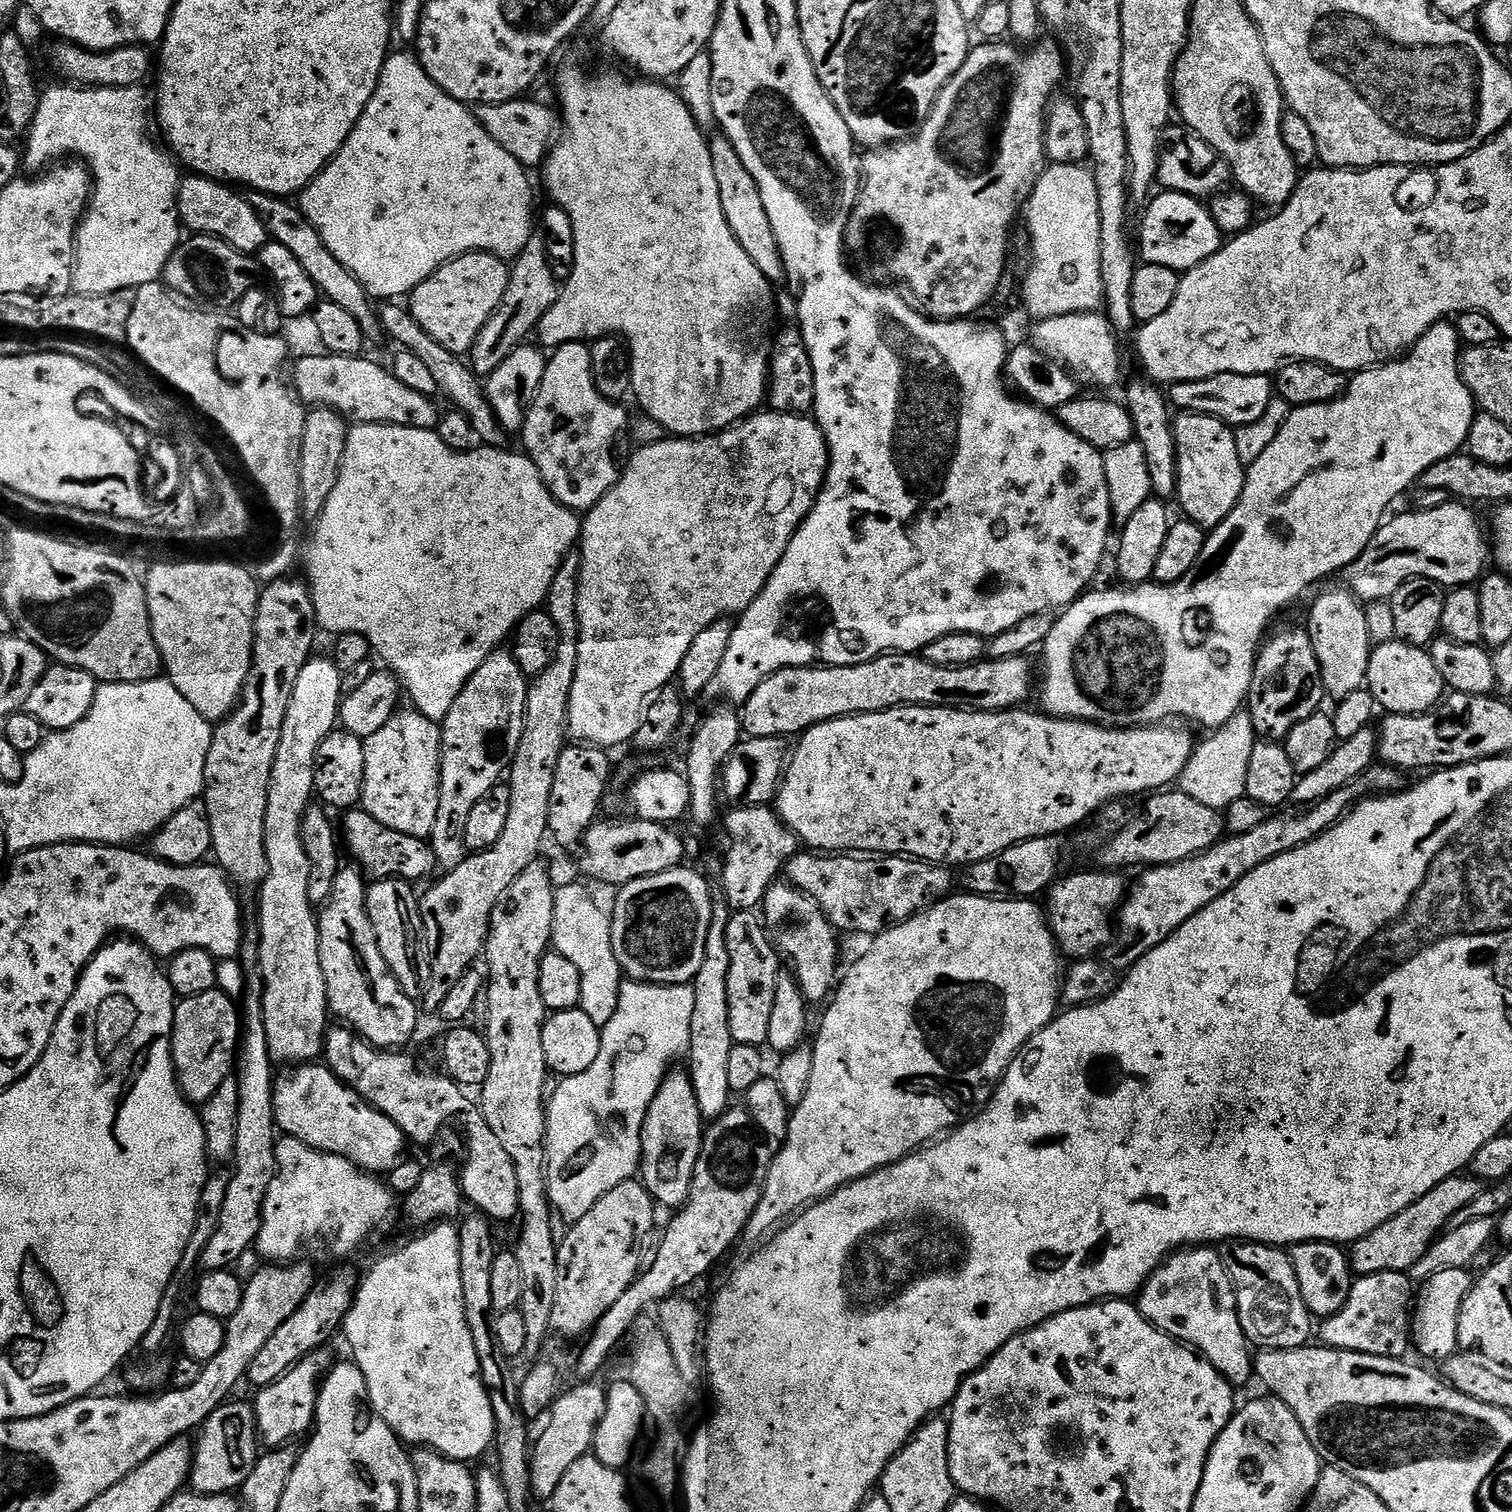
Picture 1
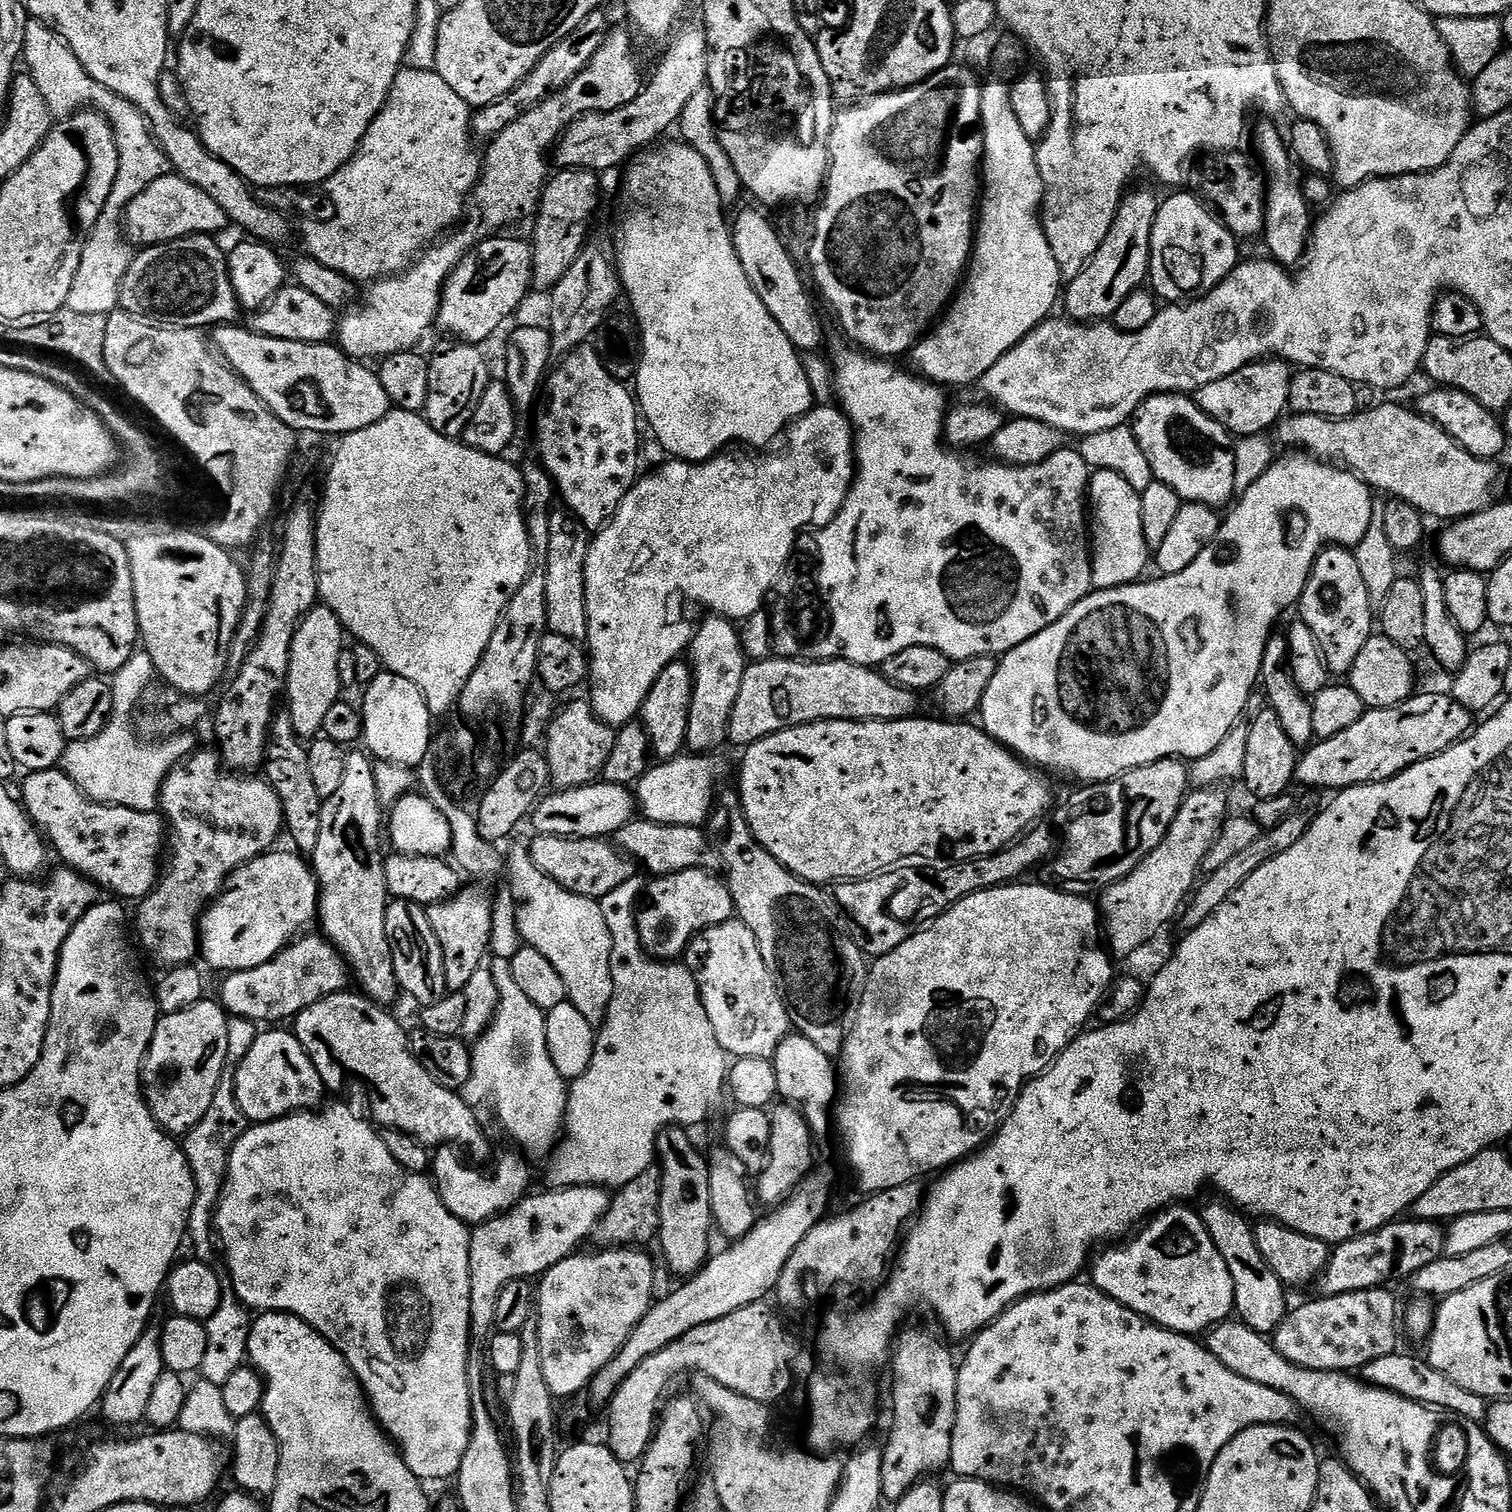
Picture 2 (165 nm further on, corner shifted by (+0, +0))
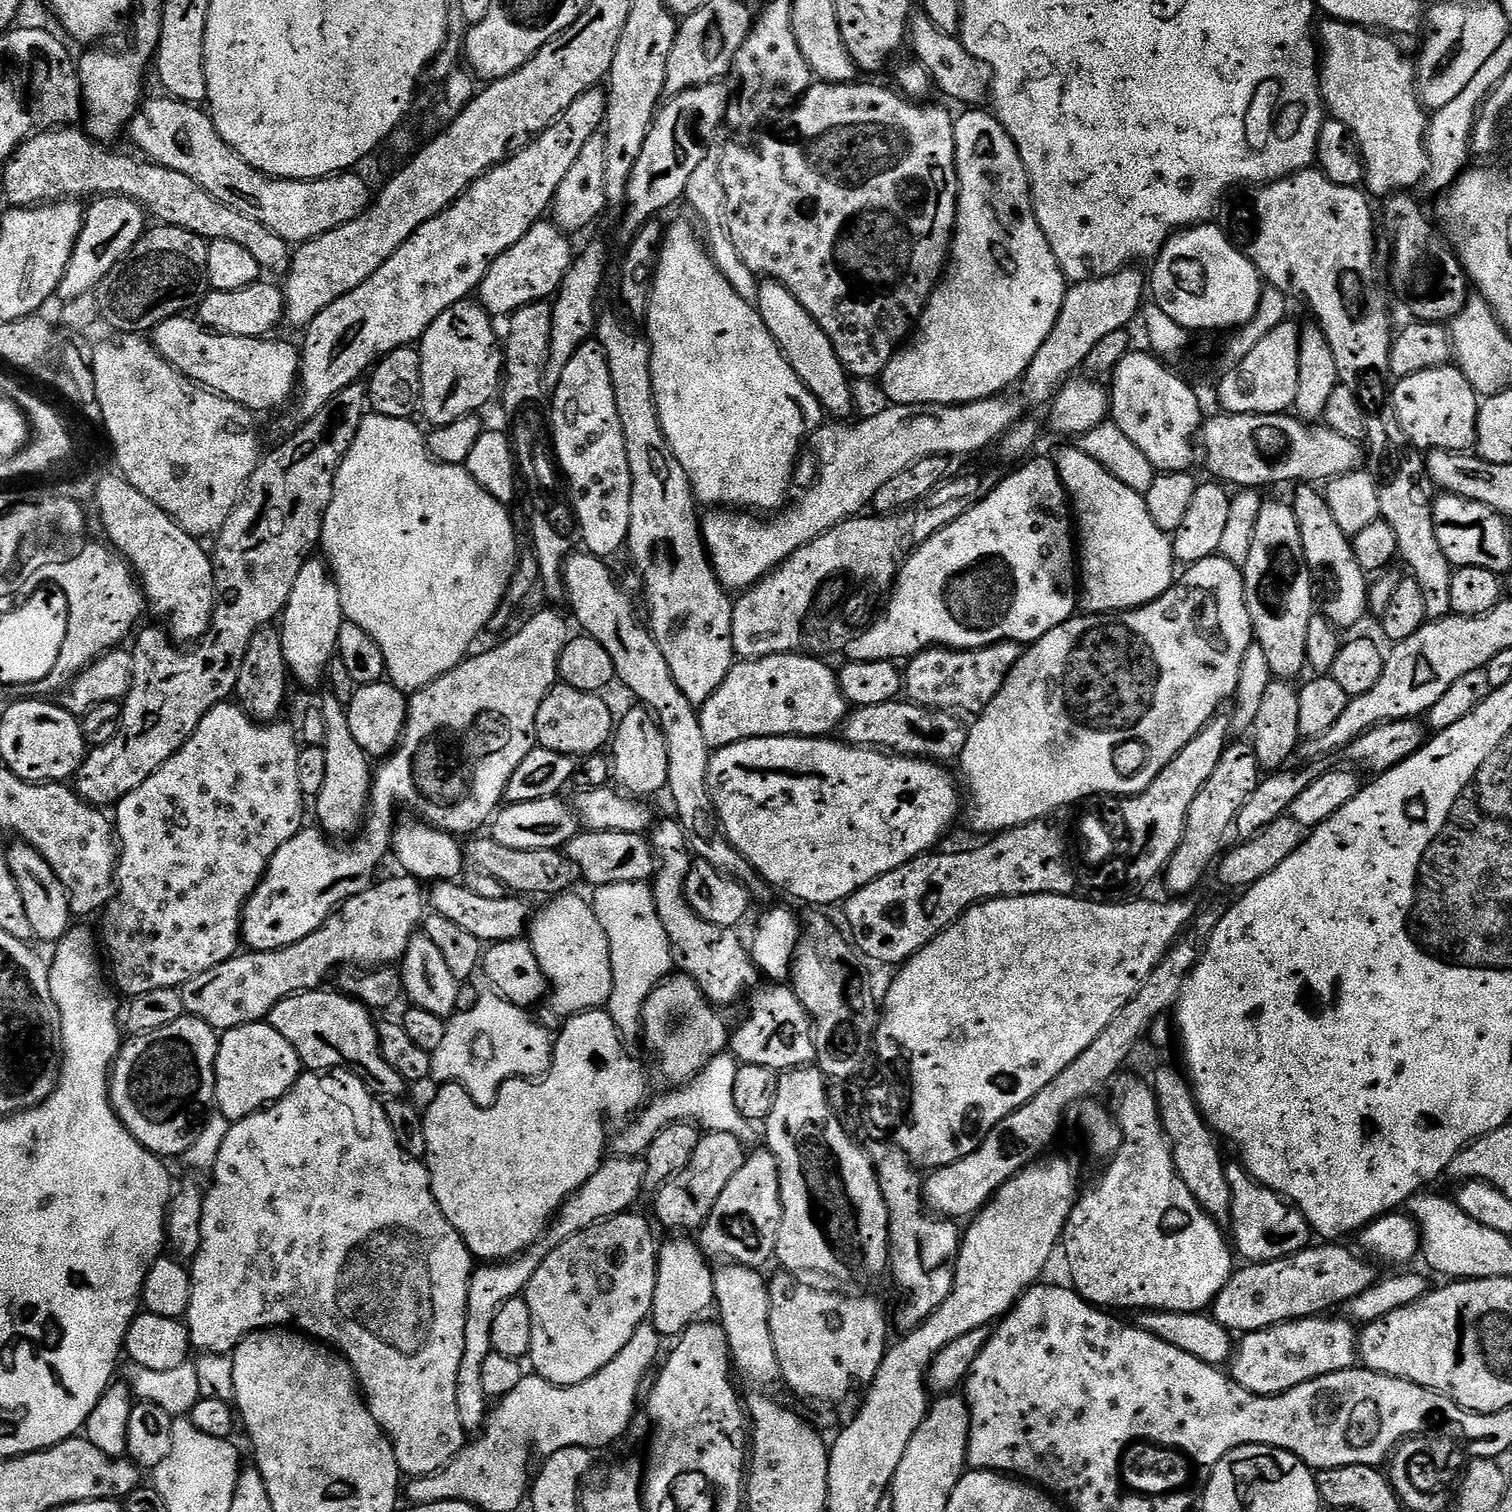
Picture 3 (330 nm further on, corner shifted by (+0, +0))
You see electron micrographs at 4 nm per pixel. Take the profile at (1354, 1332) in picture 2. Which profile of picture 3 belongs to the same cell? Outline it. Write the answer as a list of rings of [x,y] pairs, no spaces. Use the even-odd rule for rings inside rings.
[[[1321,1314],[1243,1333],[1230,1361],[1230,1375],[1238,1386],[1254,1394],[1277,1396],[1294,1390],[1294,1386],[1357,1367],[1357,1364],[1357,1325],[1340,1314]]]

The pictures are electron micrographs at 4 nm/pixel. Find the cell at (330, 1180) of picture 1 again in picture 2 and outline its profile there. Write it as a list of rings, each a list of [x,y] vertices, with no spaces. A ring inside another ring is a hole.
[[[327,1104],[319,1110],[293,1112],[290,1116],[281,1116],[280,1119],[265,1124],[252,1124],[233,1146],[229,1156],[228,1176],[217,1202],[214,1223],[214,1232],[222,1249],[222,1260],[224,1256],[228,1263],[226,1276],[231,1280],[241,1303],[253,1313],[294,1314],[305,1320],[323,1340],[328,1340],[336,1347],[336,1351],[348,1359],[352,1373],[360,1379],[364,1395],[370,1401],[373,1416],[398,1445],[400,1454],[412,1473],[422,1482],[451,1481],[462,1466],[462,1454],[466,1454],[466,1446],[472,1433],[472,1395],[468,1381],[472,1234],[469,1225],[450,1214],[450,1210],[446,1210],[439,1192],[427,1175],[407,1172],[402,1166],[398,1166],[394,1154],[386,1150],[383,1135],[365,1113],[364,1117],[348,1104]]]

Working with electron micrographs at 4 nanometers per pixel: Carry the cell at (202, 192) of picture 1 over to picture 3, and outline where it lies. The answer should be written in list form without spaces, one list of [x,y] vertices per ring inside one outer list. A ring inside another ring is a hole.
[[[100,196],[93,199],[87,205],[84,225],[78,234],[74,254],[60,283],[59,299],[67,302],[89,295],[102,282],[102,278],[106,278],[106,274],[114,270],[118,261],[127,256],[128,251],[144,237],[150,224],[147,219],[149,217],[144,205],[128,196]]]

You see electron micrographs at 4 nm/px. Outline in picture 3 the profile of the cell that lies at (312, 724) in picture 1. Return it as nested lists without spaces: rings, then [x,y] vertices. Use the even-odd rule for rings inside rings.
[[[313,558],[305,562],[294,590],[290,590],[290,602],[284,607],[280,637],[282,650],[286,650],[289,673],[300,684],[316,688],[325,683],[326,673],[337,655],[338,632],[345,624],[344,611],[340,601],[340,591],[325,561]]]

